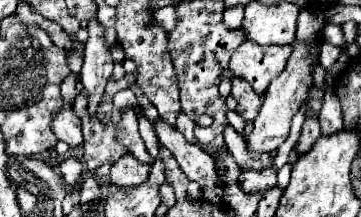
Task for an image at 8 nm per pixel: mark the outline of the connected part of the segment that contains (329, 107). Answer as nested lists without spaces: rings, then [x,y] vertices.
[[[325,94],[323,96],[323,106],[319,112],[319,122],[321,122],[321,132],[323,134],[333,134],[343,128],[343,116],[341,116],[341,104],[335,94]]]

